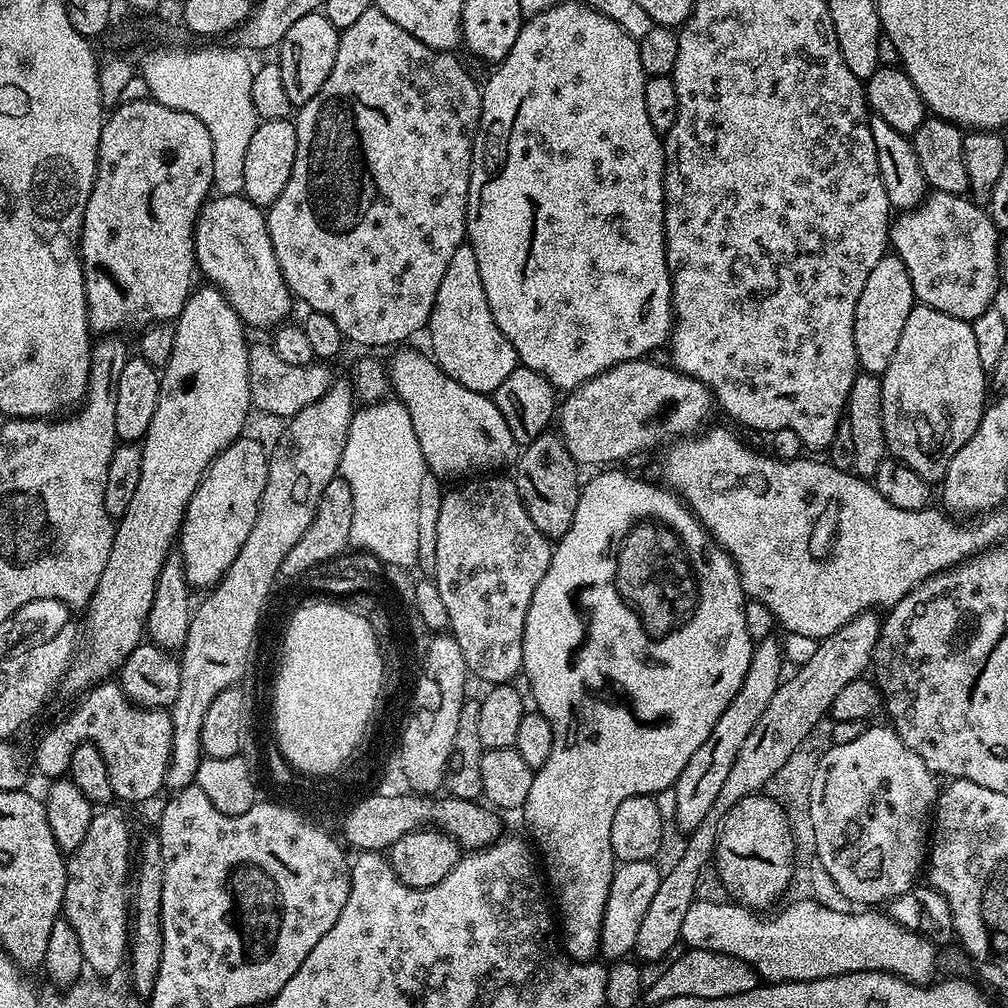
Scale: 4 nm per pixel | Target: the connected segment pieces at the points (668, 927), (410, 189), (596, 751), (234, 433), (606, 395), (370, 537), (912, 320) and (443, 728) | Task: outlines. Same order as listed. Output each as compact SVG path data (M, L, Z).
M879 611L859 612L854 619L846 622L846 626L834 630L834 634L825 636L823 640L819 641L815 645L816 652L810 653L808 661L789 680L787 677L774 694L774 698L770 698L770 706L766 706L766 710L762 710L762 718L758 718L754 730L750 730L746 742L742 742L742 750L738 750L738 758L734 758L734 766L730 766L730 775L726 777L726 783L722 785L722 790L718 793L714 806L710 806L710 814L706 814L706 818L702 818L702 822L698 822L698 826L693 832L687 833L684 853L678 866L674 866L674 870L670 870L667 874L661 875L658 890L650 902L650 910L646 910L646 915L642 917L642 927L638 929L638 942L634 949L637 961L660 960L663 956L671 957L673 955L672 947L681 943L682 921L686 918L686 910L690 910L692 901L697 899L698 889L702 884L700 875L703 874L707 864L709 867L716 851L716 841L720 838L720 824L723 822L725 814L738 802L742 802L742 798L763 793L767 789L770 778L774 778L774 774L778 774L778 770L782 770L786 758L790 758L790 754L794 754L794 750L798 750L801 744L811 737L808 735L819 726L820 719L831 713L835 696L845 686L850 686L850 682L861 679L869 671L872 652L876 649L876 643L880 637L881 623L882 616Z
M371 7L366 10L366 14L362 14L358 18L358 22L354 22L354 26L343 29L340 33L340 41L338 42L338 58L334 58L334 70L330 70L330 78L326 78L326 82L322 85L322 90L318 90L318 94L314 94L314 98L310 98L310 102L306 102L299 109L298 115L295 117L296 137L298 138L298 150L294 158L294 170L290 182L286 182L286 190L282 190L282 194L278 194L278 198L266 209L266 219L268 221L268 233L270 234L270 242L274 246L274 254L278 258L278 266L282 270L282 278L286 282L286 286L290 289L293 297L297 301L300 300L313 312L321 312L330 318L334 318L334 322L338 322L338 330L342 330L345 341L361 344L364 348L388 348L403 345L411 338L415 332L423 333L428 327L428 319L432 313L434 306L434 298L438 294L438 286L442 283L442 274L446 274L446 266L450 263L450 257L454 255L454 250L458 250L460 244L465 243L466 233L468 231L468 195L470 194L470 174L472 173L472 147L476 141L476 132L480 129L480 111L482 110L482 88L476 80L460 65L460 60L451 51L440 52L436 48L426 46L426 42L418 42L418 38L414 38L414 34L406 34L406 30L402 30L402 26L397 26L394 22L390 22L390 18L386 18L386 14L382 14L382 10Z
M616 470L597 471L600 473L589 484L587 481L581 487L580 501L574 510L574 522L552 549L550 566L546 574L542 574L542 580L538 582L534 596L530 598L522 634L522 676L523 679L528 679L528 688L536 703L533 704L535 711L541 712L546 722L550 722L550 730L554 730L554 746L550 749L550 758L546 758L543 766L532 773L530 794L526 794L522 815L528 823L527 835L534 844L536 839L535 847L558 909L563 950L571 960L581 962L595 961L600 950L600 927L614 871L610 826L614 822L618 806L622 806L622 802L626 802L626 798L631 796L655 797L657 792L675 785L682 770L686 770L686 762L690 762L694 750L698 750L698 746L702 746L702 742L710 738L714 722L722 718L722 710L726 710L734 694L738 694L752 661L754 647L750 634L746 634L746 597L744 587L740 584L740 571L736 569L736 564L728 557L728 553L712 539L712 535L700 525L687 503L671 488L639 480L628 472L612 471Z
M215 286L197 287L189 296L186 306L182 310L182 314L176 317L174 327L174 351L170 354L170 362L166 362L166 366L160 372L160 389L158 390L158 402L154 406L154 418L150 418L150 426L146 430L144 439L140 444L140 453L142 454L142 475L138 481L138 490L134 490L134 498L130 502L130 506L126 510L124 516L119 517L116 524L116 533L114 534L114 542L110 546L110 558L106 558L106 570L102 570L102 578L98 578L98 586L94 590L94 594L88 599L86 605L86 613L88 617L84 620L84 628L82 624L82 643L77 647L76 655L72 658L72 665L66 670L62 681L63 691L76 692L75 694L83 694L96 684L107 681L108 676L115 673L124 664L124 659L141 644L146 636L146 625L148 623L148 615L150 614L150 606L154 602L154 590L156 589L156 579L162 570L162 566L166 562L166 558L173 551L174 541L180 535L180 526L184 523L184 511L188 509L190 498L194 494L194 490L199 486L200 479L204 476L204 472L208 469L212 459L221 452L226 450L226 446L230 446L233 442L240 439L245 431L244 423L248 420L248 412L252 408L252 399L250 398L250 378L248 377L248 350L250 340L244 337L246 333L246 325L240 319L239 314L230 306L230 302L224 296L223 292Z
M645 358L622 362L590 378L585 384L571 389L565 395L568 396L565 400L563 397L558 408L558 424L560 420L558 432L564 437L566 450L577 465L612 466L615 465L612 464L615 460L624 460L627 456L642 451L643 448L652 448L659 440L672 442L677 438L691 437L709 423L708 415L711 414L712 408L714 412L714 401L708 387L700 380L677 372L667 363L655 364L654 361L655 359Z
M385 398L360 407L353 411L350 434L346 434L346 450L342 450L338 473L350 486L354 497L354 519L350 522L348 543L353 549L374 554L381 565L402 566L412 570L417 567L418 558L418 490L422 487L422 478L426 475L422 446L418 446L414 422L406 406L399 400Z
M917 303L910 310L910 318L906 318L902 338L898 338L898 346L894 350L894 358L890 358L890 366L886 366L880 376L880 385L882 430L886 434L888 456L910 466L910 470L914 470L914 474L918 474L923 480L943 481L950 466L950 458L954 458L954 454L958 454L958 450L966 446L970 434L978 430L978 422L986 410L984 399L988 396L988 388L990 389L986 369L978 359L978 346L974 342L971 323Z
M436 634L432 638L428 644L428 653L422 656L424 679L420 681L420 690L416 695L419 710L408 725L403 750L411 787L420 794L441 791L450 750L454 746L454 734L458 734L458 714L462 714L466 699L464 683L470 680L462 650L455 638L450 634Z

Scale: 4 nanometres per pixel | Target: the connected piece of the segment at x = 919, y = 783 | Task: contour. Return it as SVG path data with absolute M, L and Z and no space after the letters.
M885 726L885 728L865 727L864 732L858 734L858 738L854 738L854 742L832 744L825 752L823 749L819 753L816 769L810 782L810 822L814 822L817 861L824 867L826 874L830 874L830 878L834 878L838 890L842 890L842 894L846 894L855 903L857 900L860 903L857 905L860 906L880 906L878 904L882 903L881 905L883 905L885 902L891 902L902 893L910 891L917 883L916 875L919 872L921 875L926 864L926 853L930 848L930 817L934 812L937 795L937 777L928 769L926 762L922 762L922 758L918 758L918 754L914 754L914 750L910 750L910 746L906 746L906 742L902 742L896 729L891 726Z

